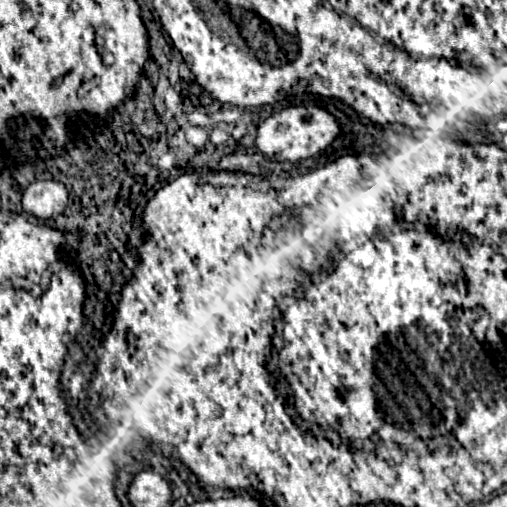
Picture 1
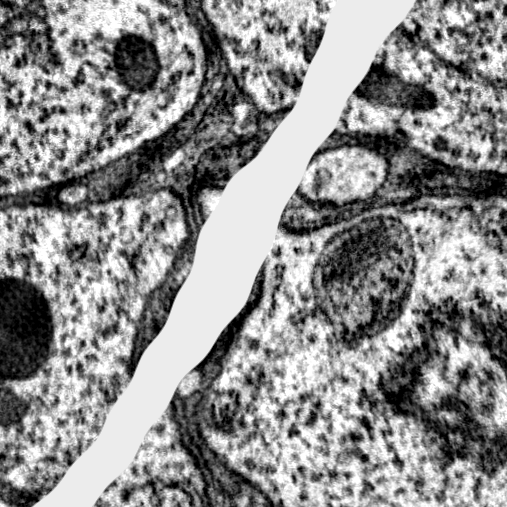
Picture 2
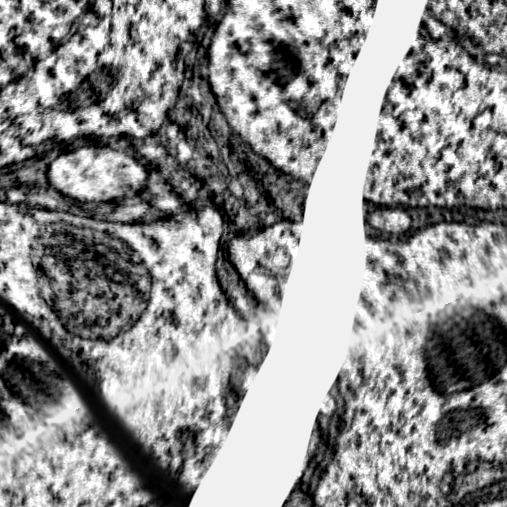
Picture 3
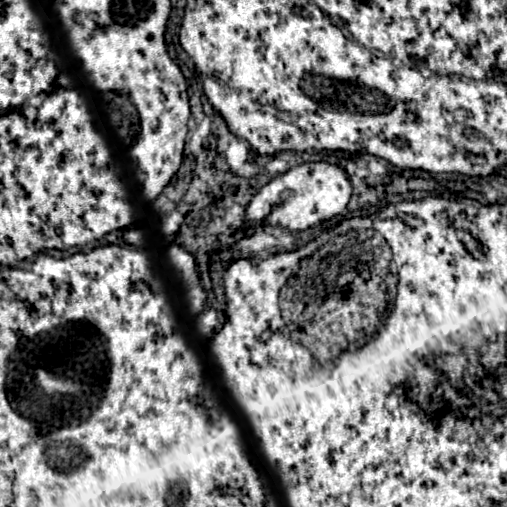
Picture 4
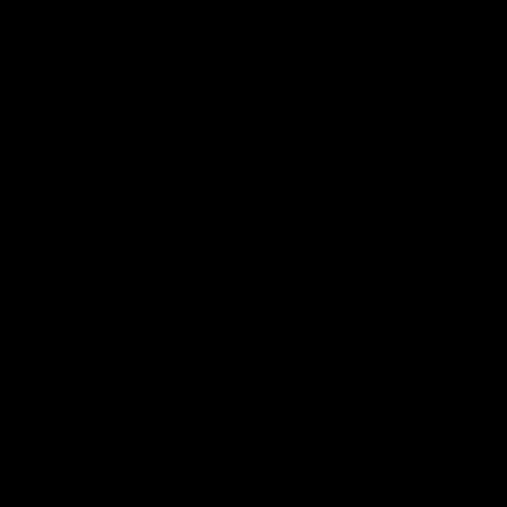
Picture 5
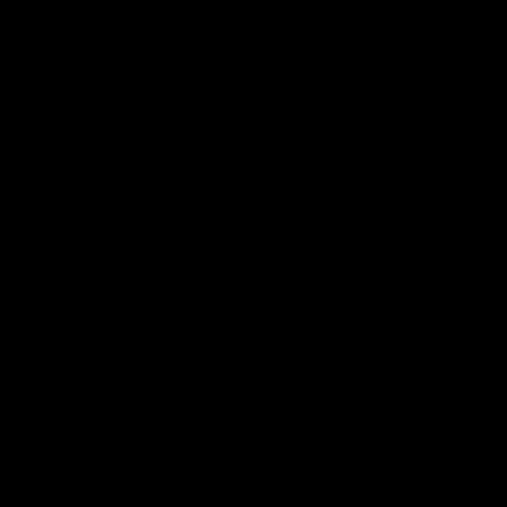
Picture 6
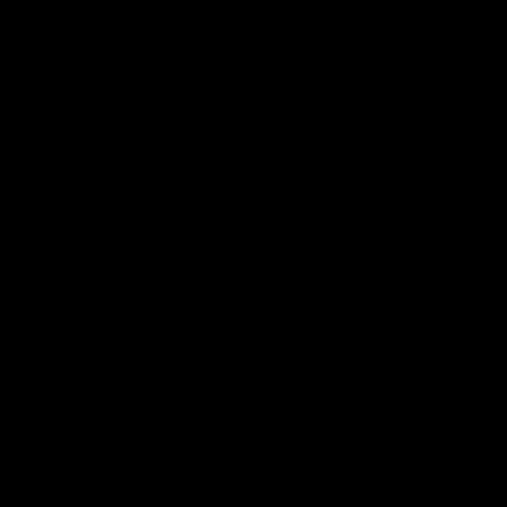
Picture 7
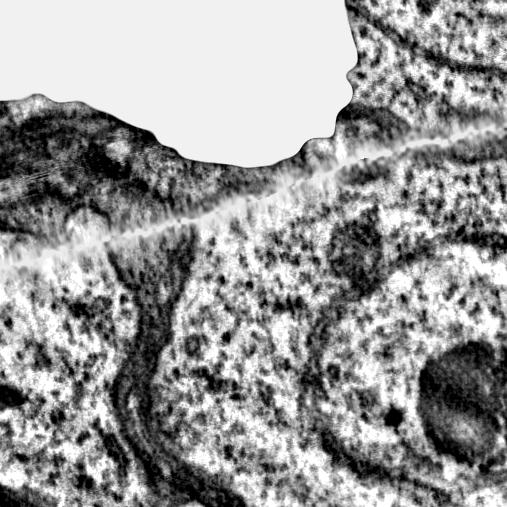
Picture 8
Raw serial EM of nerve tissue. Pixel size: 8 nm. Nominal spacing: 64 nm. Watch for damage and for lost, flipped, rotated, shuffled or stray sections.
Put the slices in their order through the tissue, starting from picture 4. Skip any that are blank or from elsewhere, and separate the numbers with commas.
4, 2, 3, 1, 8

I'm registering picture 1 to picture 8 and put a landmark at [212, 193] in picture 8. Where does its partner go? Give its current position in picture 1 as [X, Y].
[169, 174]

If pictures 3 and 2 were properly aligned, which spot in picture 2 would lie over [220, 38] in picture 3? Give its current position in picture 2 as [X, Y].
[190, 37]

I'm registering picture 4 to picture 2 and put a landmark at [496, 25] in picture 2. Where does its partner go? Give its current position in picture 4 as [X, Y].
[445, 17]

